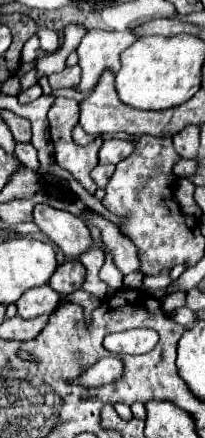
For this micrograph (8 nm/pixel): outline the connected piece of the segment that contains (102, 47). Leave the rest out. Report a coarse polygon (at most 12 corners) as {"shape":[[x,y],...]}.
{"shape":[[88,31],[76,49],[82,79],[76,89],[94,89],[106,67],[120,69],[120,53],[136,37]]}

